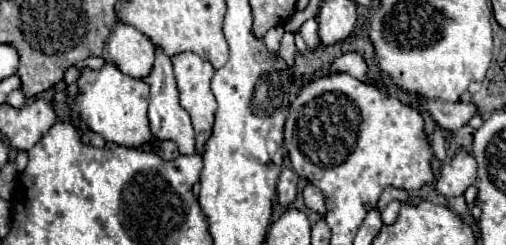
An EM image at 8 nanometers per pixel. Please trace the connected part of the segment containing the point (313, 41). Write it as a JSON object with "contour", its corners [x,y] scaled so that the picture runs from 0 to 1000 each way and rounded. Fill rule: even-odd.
{"contour":[[[609,78],[609,86],[601,86],[589,135],[597,143],[597,159],[605,167],[605,184],[609,184],[613,200],[628,200],[628,192],[636,192],[636,167],[632,167],[632,143],[628,143],[628,86],[625,86],[625,78]]]}

